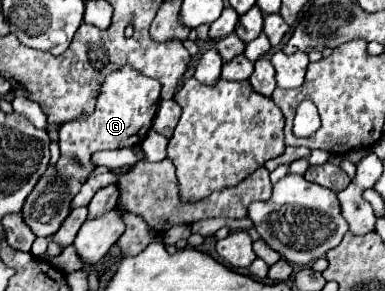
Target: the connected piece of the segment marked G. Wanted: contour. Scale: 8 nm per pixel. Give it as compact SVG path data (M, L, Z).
M122 65L104 79L94 113L76 121L68 121L60 127L60 159L56 165L48 165L46 173L40 177L22 207L22 219L36 237L52 237L60 229L60 223L64 223L64 219L72 211L70 203L74 195L80 191L80 185L88 179L88 175L96 169L96 165L92 165L92 155L96 151L132 147L144 141L152 127L158 101L160 83L138 73L130 65Z

